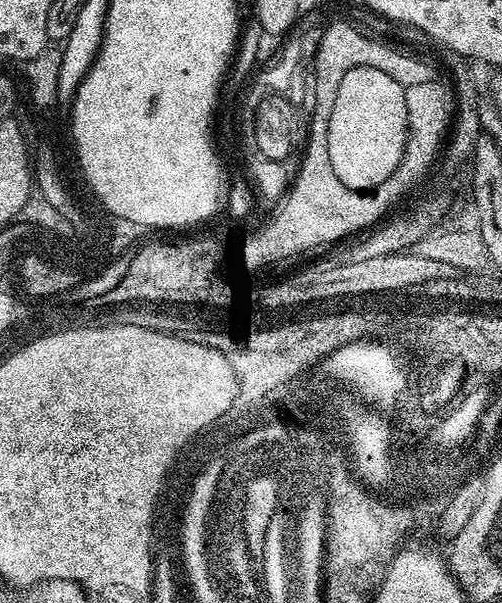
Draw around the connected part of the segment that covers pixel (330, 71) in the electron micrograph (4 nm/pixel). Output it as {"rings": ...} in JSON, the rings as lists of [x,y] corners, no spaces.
{"rings":[[[347,19],[345,21],[335,21],[327,30],[325,29],[318,34],[318,36],[320,35],[319,46],[315,49],[315,91],[313,91],[313,101],[323,101],[323,99],[333,101],[337,87],[341,87],[341,79],[345,79],[345,75],[353,67],[377,67],[377,71],[385,71],[385,75],[397,79],[397,83],[401,83],[405,87],[411,84],[425,83],[425,66],[428,62],[424,58],[410,57],[409,54],[402,53],[401,50],[394,49],[391,45],[386,45],[386,40],[377,37],[366,37]]]}

